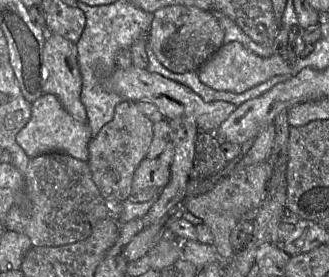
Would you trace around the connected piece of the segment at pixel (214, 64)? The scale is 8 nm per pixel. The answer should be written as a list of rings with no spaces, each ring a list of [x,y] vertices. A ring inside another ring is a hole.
[[[238,42],[222,44],[222,46],[198,69],[201,83],[217,91],[235,94],[243,93],[274,76],[290,75],[291,66],[280,56],[260,57]]]

